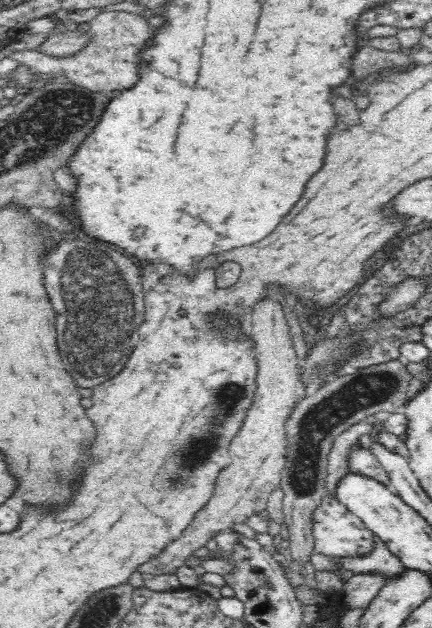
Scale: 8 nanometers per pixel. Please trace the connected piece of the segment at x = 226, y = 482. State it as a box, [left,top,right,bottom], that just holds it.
[139,296,307,576]

